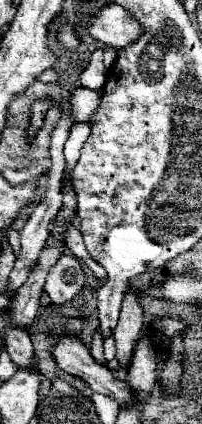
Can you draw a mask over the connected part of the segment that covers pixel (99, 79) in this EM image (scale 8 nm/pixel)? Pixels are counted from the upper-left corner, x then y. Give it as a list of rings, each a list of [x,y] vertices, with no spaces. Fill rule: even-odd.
[[[101,46],[101,48],[97,48],[92,53],[90,63],[78,78],[84,87],[91,90],[98,90],[104,86],[107,75],[106,73],[101,73],[101,63],[105,50],[115,50],[117,52],[117,48],[113,48],[113,46]]]

